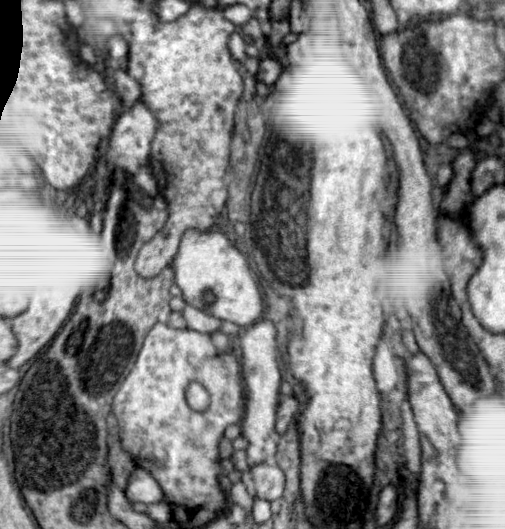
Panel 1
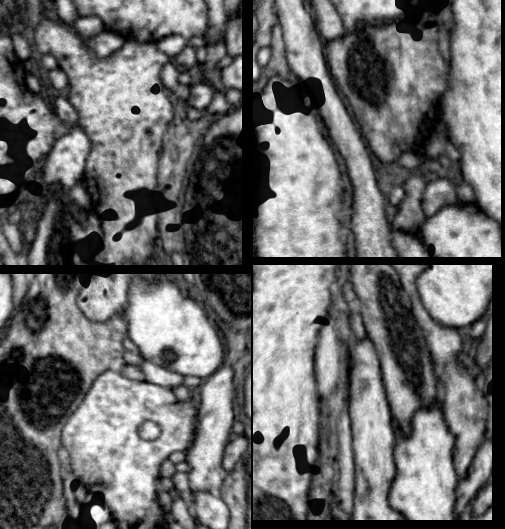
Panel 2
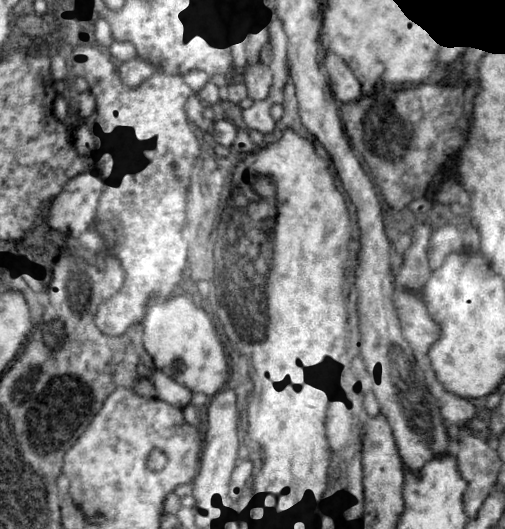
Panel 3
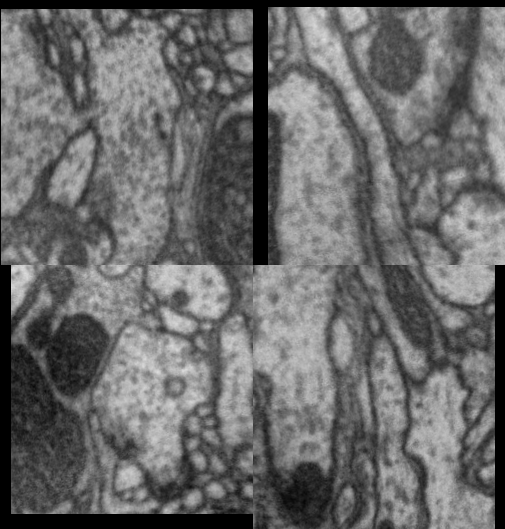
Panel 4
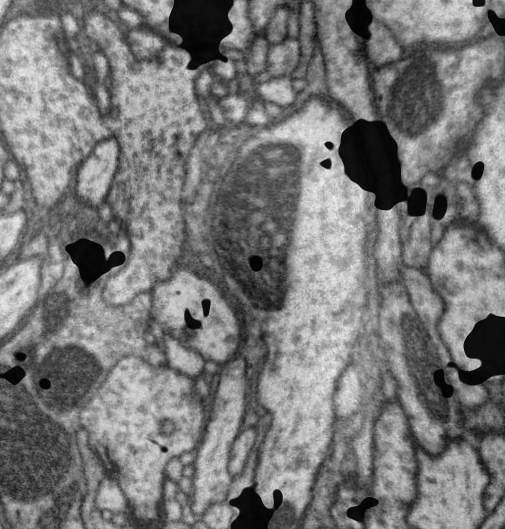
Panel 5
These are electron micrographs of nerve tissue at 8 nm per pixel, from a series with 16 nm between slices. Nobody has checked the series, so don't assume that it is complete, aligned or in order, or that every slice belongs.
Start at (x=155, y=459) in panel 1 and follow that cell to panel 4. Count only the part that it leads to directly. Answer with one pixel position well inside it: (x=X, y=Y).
(x=132, y=395)

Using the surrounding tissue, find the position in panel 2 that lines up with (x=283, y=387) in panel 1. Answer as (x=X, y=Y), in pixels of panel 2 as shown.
(x=235, y=426)

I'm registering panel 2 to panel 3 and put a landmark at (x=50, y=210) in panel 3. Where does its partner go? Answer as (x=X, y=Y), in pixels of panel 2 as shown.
(x=43, y=166)

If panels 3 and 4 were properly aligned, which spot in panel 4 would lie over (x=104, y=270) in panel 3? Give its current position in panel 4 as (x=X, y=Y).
(x=96, y=240)

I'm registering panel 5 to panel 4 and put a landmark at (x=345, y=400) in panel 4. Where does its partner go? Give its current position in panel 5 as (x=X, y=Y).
(x=339, y=448)

